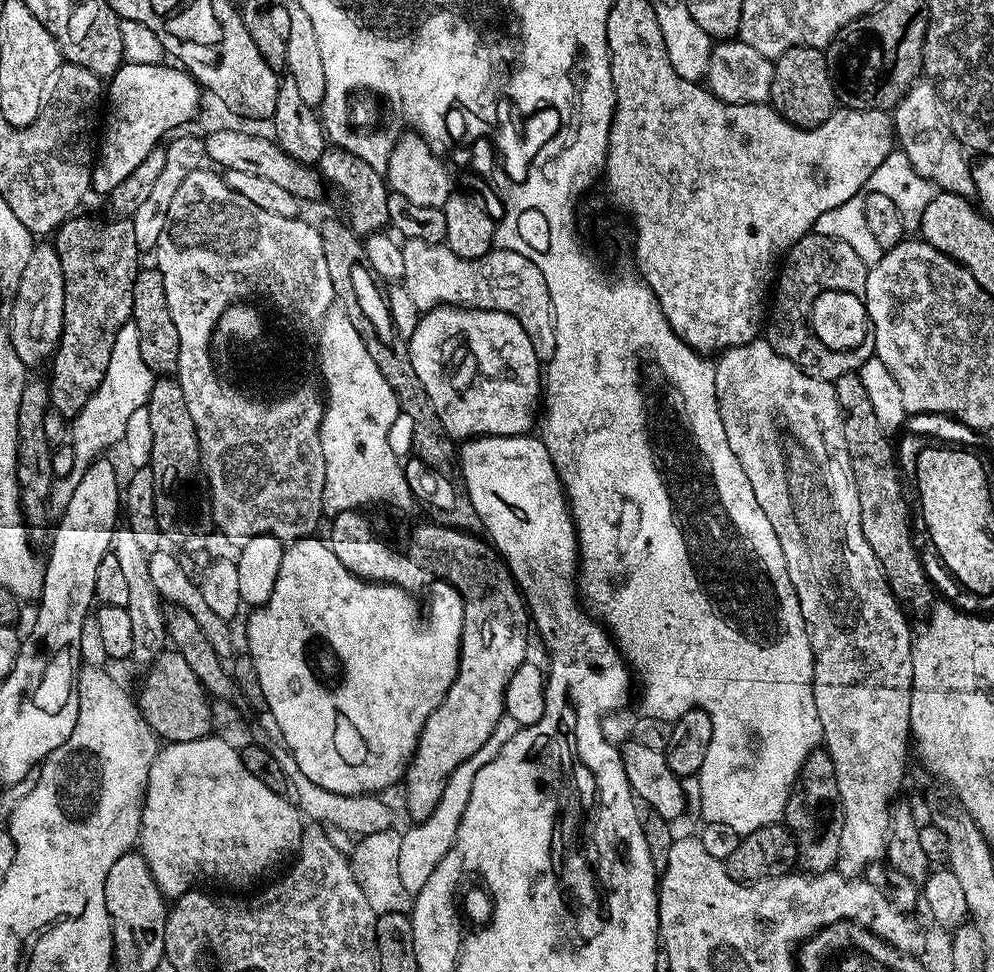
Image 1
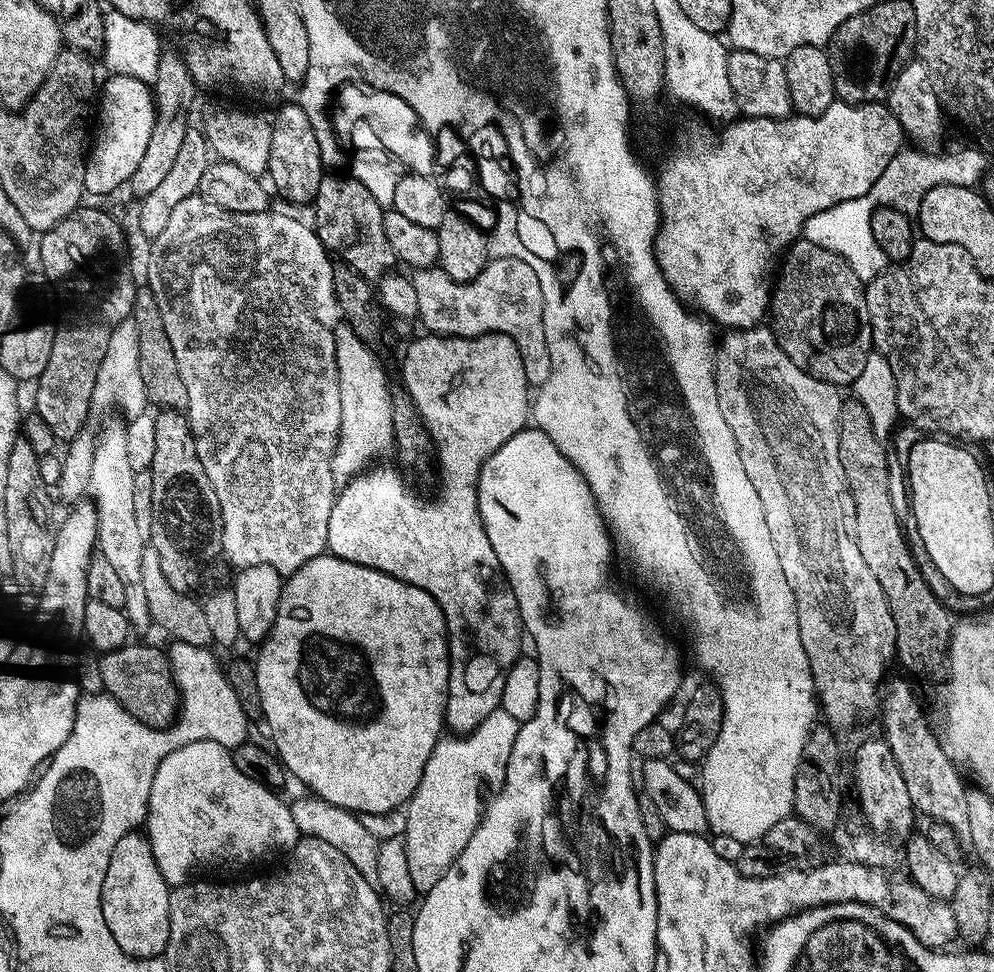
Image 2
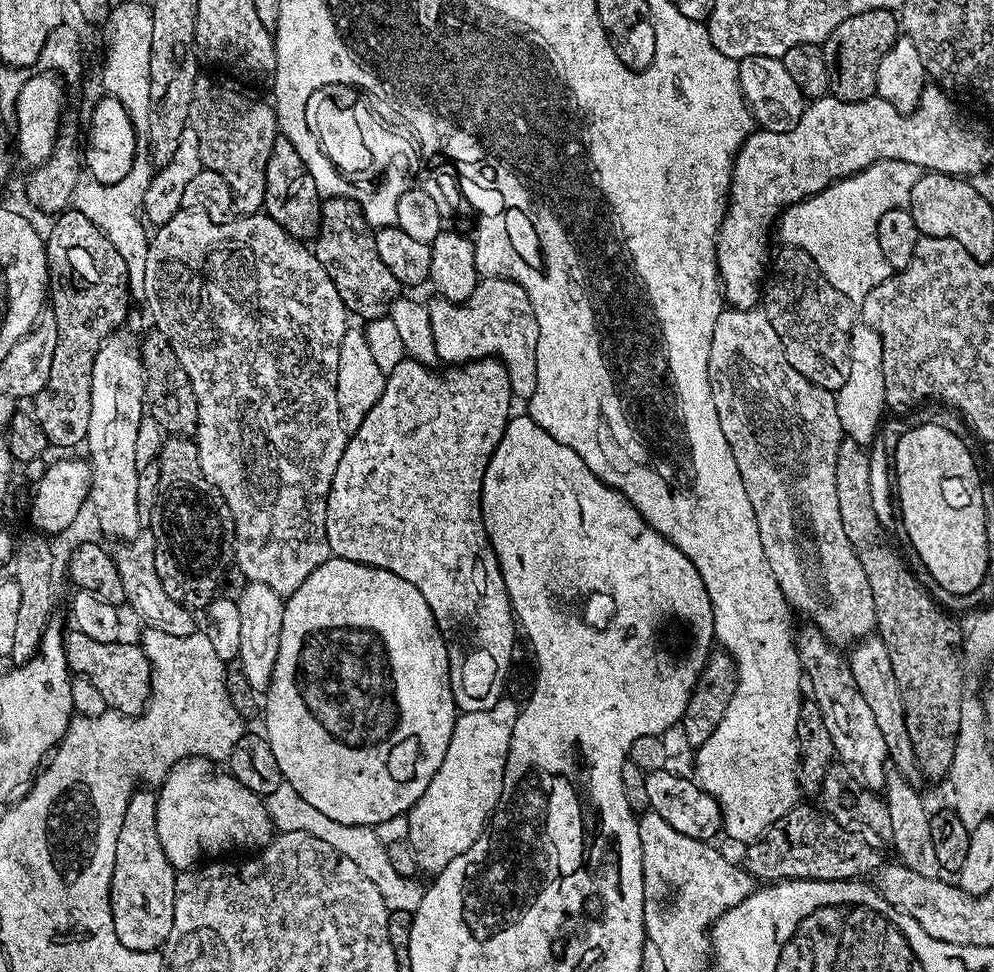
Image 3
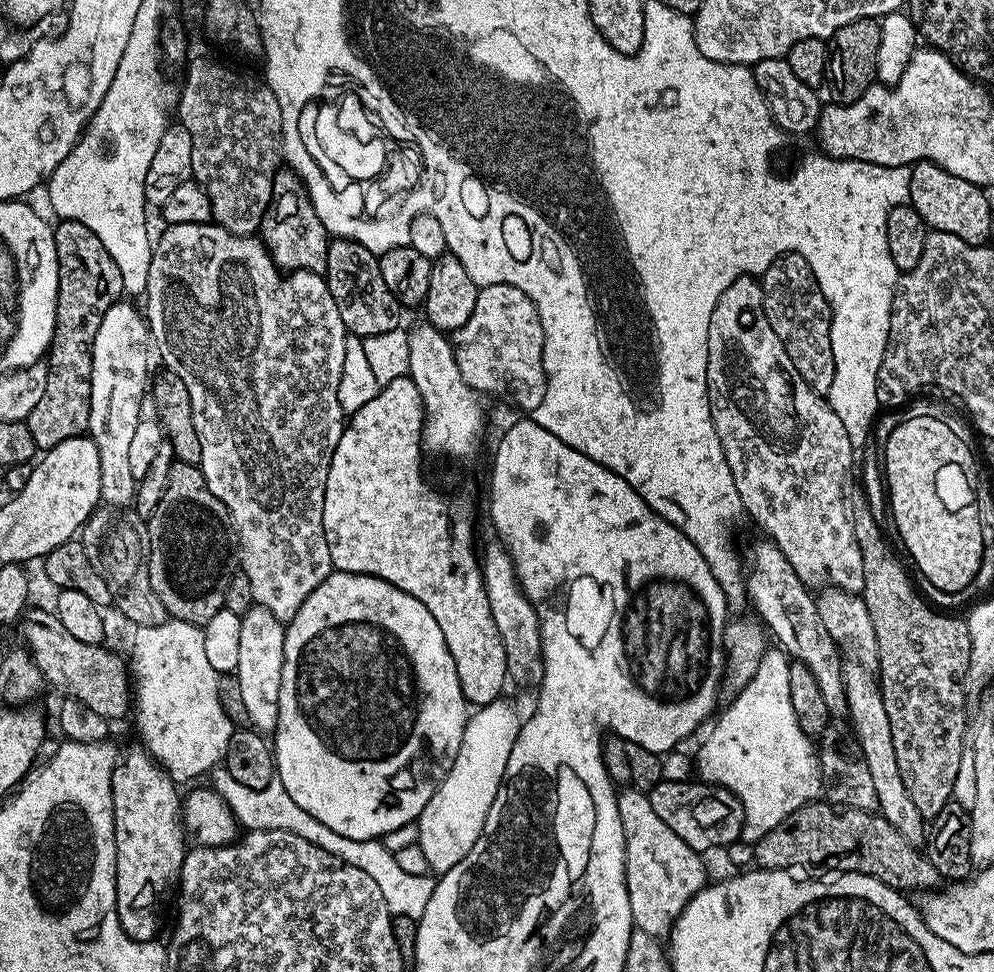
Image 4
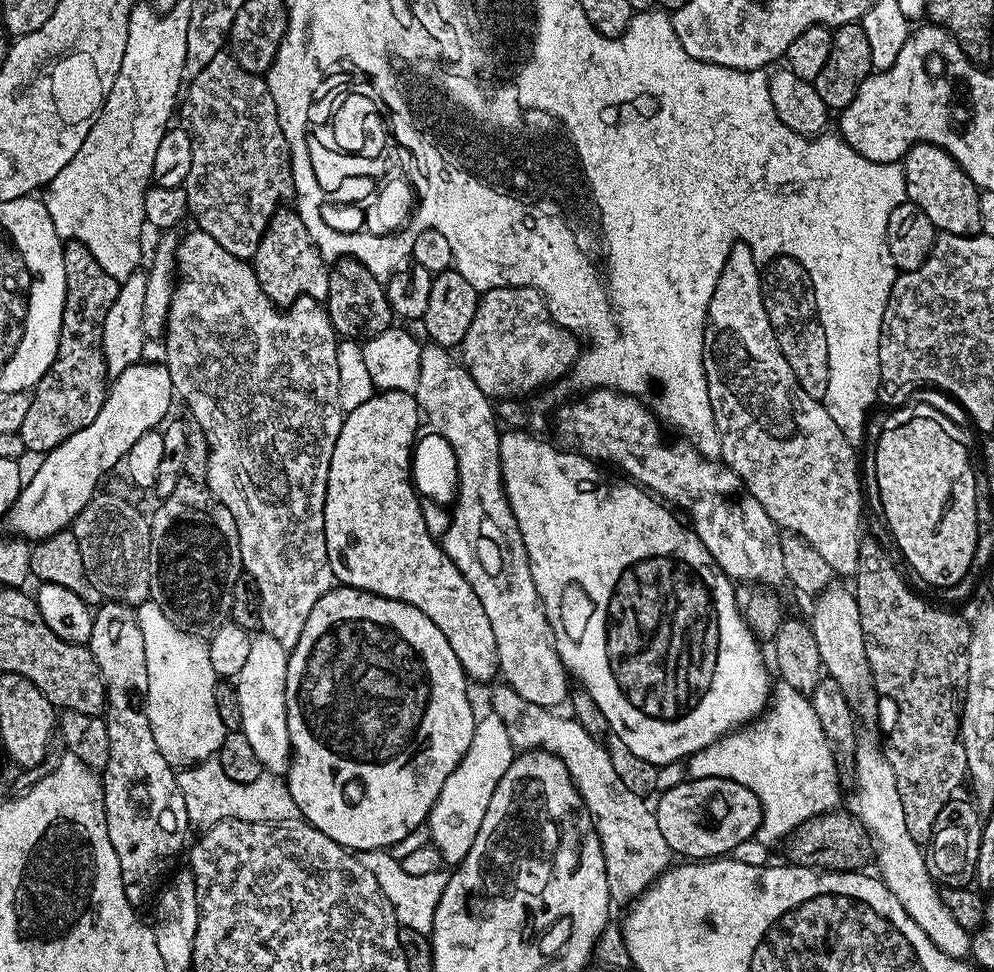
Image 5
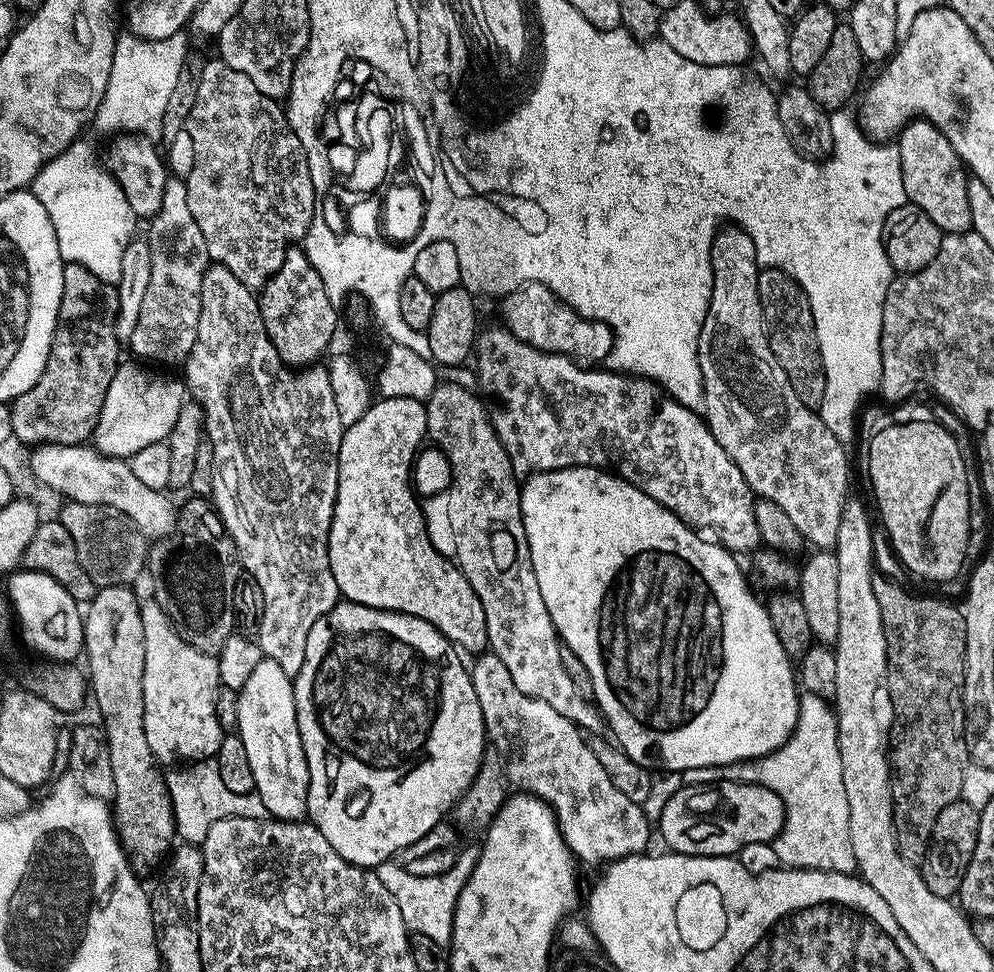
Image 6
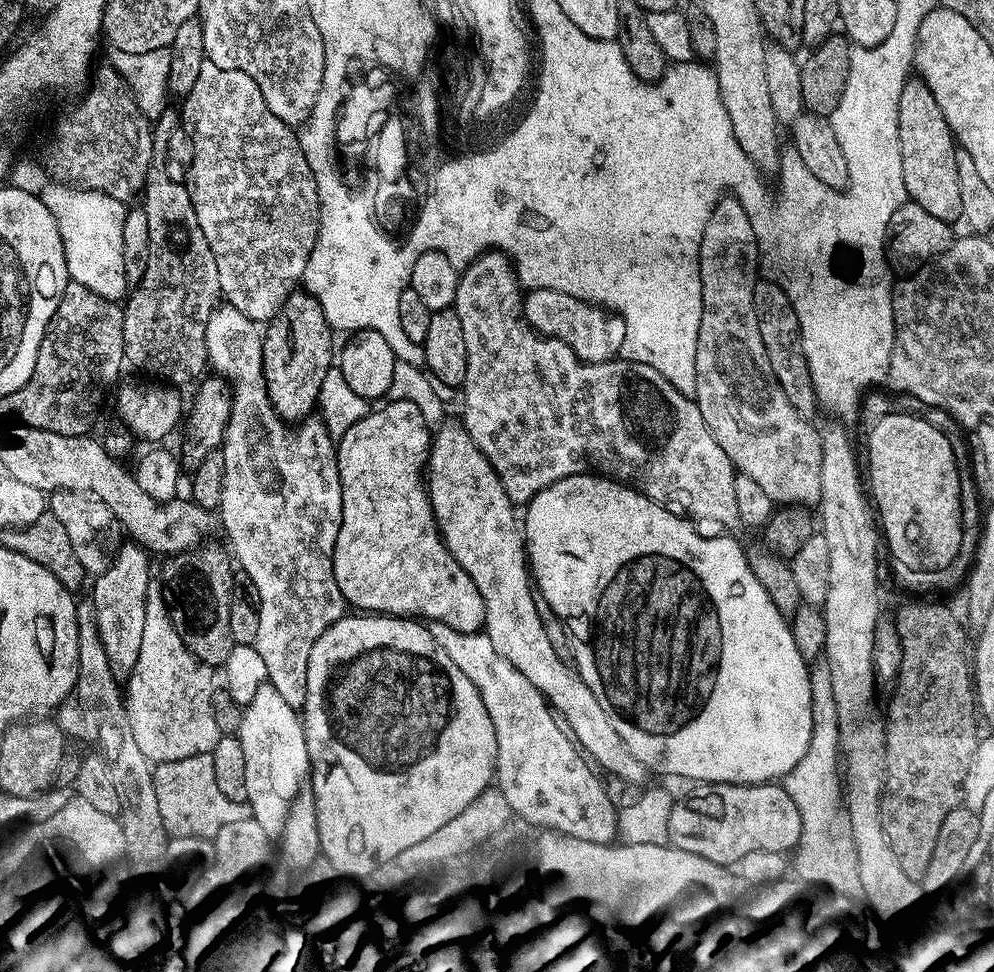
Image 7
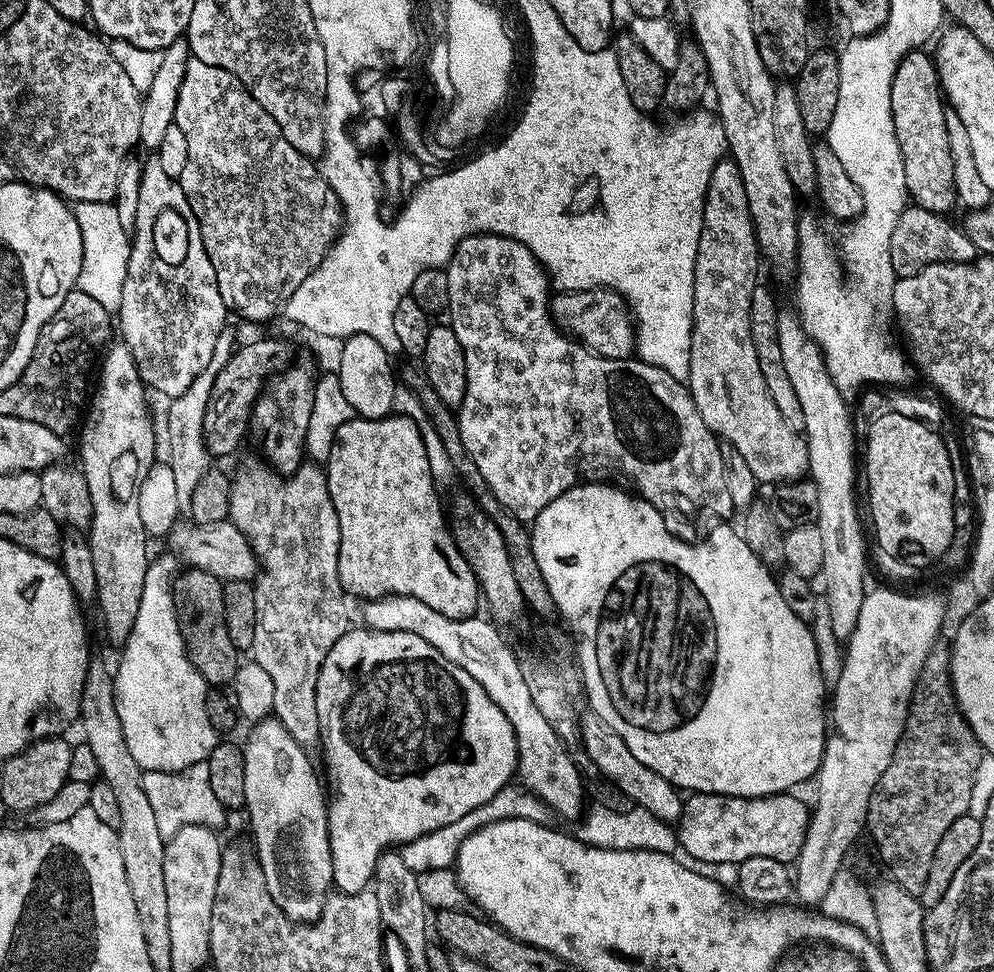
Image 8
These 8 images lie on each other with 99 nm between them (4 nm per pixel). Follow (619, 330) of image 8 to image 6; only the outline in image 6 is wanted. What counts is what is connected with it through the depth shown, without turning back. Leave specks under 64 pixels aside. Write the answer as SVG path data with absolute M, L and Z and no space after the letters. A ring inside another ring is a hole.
M530 282L521 288L515 288L513 292L507 293L503 297L504 305L500 312L504 315L503 327L509 332L513 332L522 342L534 346L543 352L553 352L559 356L569 356L580 368L589 370L603 365L607 361L608 355L612 353L612 331L608 324L603 324L600 320L587 320L585 316L579 314L561 300L556 299L556 295L544 284Z

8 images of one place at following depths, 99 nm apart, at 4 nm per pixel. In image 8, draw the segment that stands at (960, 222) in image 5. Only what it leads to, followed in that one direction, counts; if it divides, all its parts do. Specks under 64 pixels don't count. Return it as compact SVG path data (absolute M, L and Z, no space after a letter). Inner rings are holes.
M924 50L907 52L894 70L890 86L890 110L894 118L894 134L902 150L902 166L906 170L906 190L911 203L941 214L957 207L954 191L954 158L950 158L950 141L946 138L946 100L936 72L936 61Z

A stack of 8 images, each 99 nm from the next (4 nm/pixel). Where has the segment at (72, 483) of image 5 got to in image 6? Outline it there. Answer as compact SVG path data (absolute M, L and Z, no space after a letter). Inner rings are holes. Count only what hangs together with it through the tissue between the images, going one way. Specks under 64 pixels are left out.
M128 362L121 363L120 367L117 368L114 378L110 382L110 390L106 390L106 402L102 406L100 416L96 420L96 430L94 433L94 447L97 452L100 452L104 456L115 456L117 458L130 458L134 454L138 454L138 450L143 450L145 446L151 444L162 444L167 441L170 430L174 430L174 422L178 418L178 414L182 411L182 406L186 399L186 384L183 379L177 378L175 380L172 376L163 376L160 372L151 372L151 367L145 366L140 362L132 362L136 364L128 364Z

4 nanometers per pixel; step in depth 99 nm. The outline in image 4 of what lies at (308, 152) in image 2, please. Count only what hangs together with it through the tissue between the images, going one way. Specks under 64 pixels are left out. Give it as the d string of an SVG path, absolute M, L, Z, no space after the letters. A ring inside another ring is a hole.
M280 170L272 177L272 197L260 220L258 232L278 268L318 273L325 271L330 233L318 218L306 186L297 172Z

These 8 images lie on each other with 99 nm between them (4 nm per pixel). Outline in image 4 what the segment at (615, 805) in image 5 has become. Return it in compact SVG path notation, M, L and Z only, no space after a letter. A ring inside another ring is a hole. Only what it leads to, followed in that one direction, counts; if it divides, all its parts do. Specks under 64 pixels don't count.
M621 791L617 795L616 805L624 835L624 849L626 850L624 873L626 874L626 890L630 894L632 923L635 927L648 931L654 937L667 937L684 907L709 883L710 877L704 869L705 857L690 846L686 846L686 842L682 842L682 838L678 838L678 834L674 834L674 830L670 830L670 826L666 826L666 822L662 822L658 814L654 814L654 806L648 801L643 791Z

